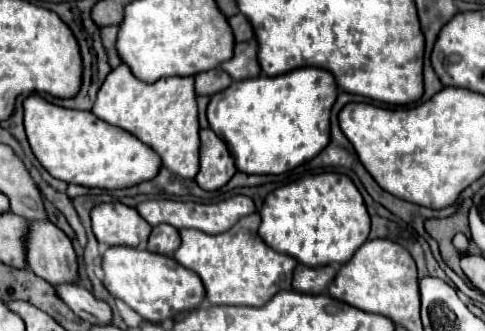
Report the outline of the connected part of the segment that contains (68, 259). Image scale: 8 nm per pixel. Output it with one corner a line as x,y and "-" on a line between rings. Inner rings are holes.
30,222
28,266
52,286
78,282
78,256
72,242
52,222

